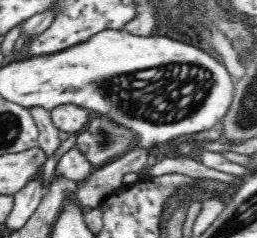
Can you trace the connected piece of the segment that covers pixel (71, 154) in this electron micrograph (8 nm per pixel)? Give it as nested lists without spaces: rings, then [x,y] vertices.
[[[75,144],[60,157],[45,190],[49,192],[53,181],[57,177],[65,177],[66,179],[82,183],[90,177],[91,171],[93,171],[93,164]]]

